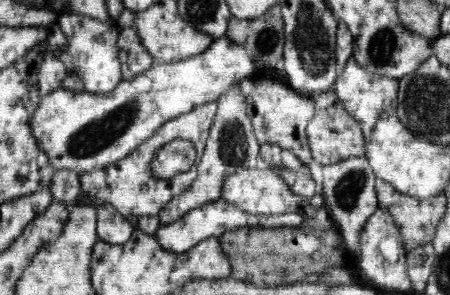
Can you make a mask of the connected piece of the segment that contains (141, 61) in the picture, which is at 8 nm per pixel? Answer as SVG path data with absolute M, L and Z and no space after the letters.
M126 27L118 36L118 55L122 66L123 80L131 80L137 74L149 70L154 58L140 45L137 29Z

